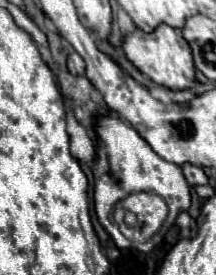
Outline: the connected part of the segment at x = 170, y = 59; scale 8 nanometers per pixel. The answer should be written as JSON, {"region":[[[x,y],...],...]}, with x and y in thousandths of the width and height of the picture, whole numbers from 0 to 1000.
{"region":[[[745,87],[718,116],[681,124],[662,109],[625,109],[625,124],[588,131],[569,153],[569,182],[588,211],[671,269],[690,276],[718,305],[764,313],[782,327],[875,327],[912,305],[903,276],[903,233],[884,204],[884,175],[838,131],[829,109]]]}

